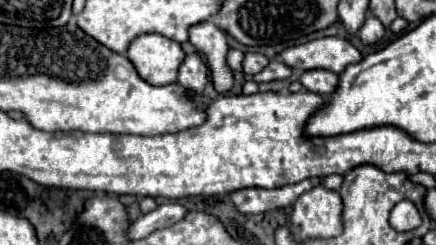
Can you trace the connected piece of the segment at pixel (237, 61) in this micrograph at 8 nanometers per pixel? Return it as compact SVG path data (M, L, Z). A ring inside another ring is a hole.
M231 49L231 51L229 51L229 55L227 55L227 63L229 63L229 67L231 67L235 73L243 73L243 71L241 71L243 57L245 57L243 51L237 51L237 49Z

